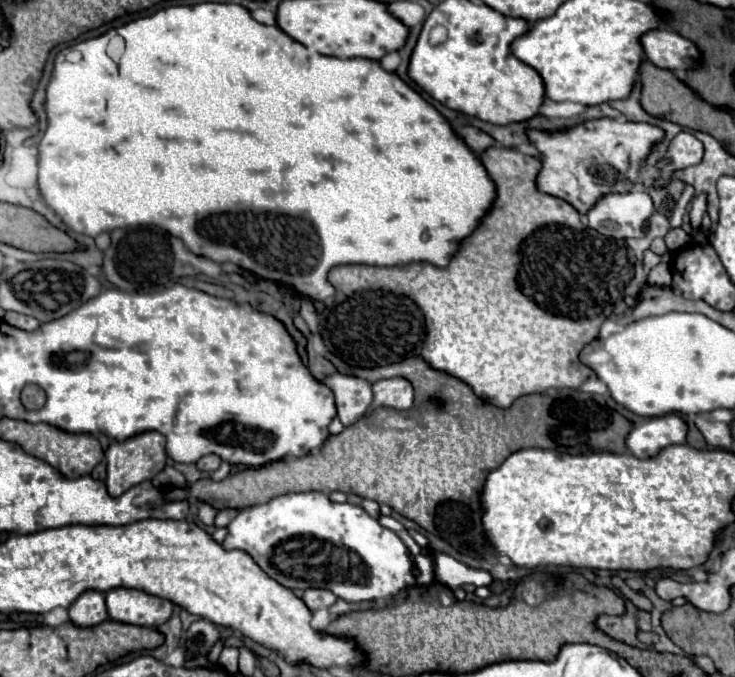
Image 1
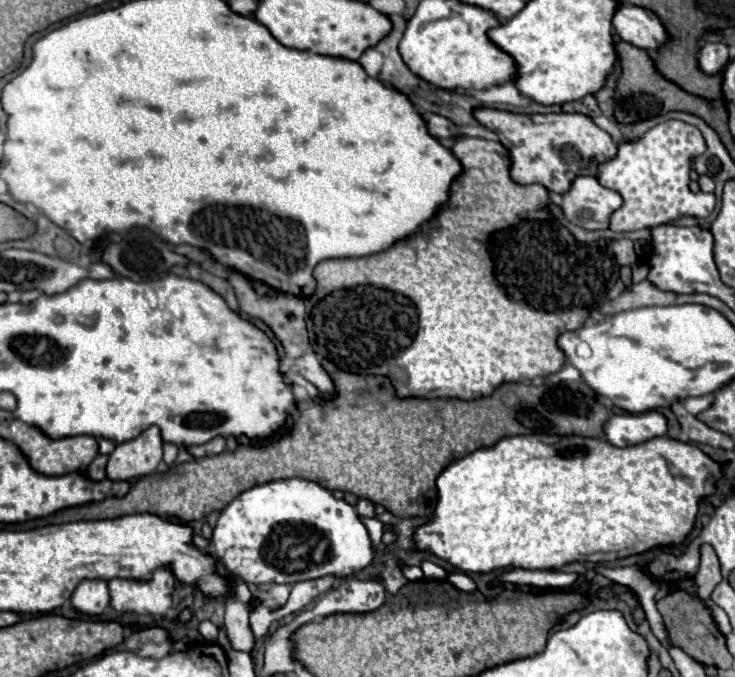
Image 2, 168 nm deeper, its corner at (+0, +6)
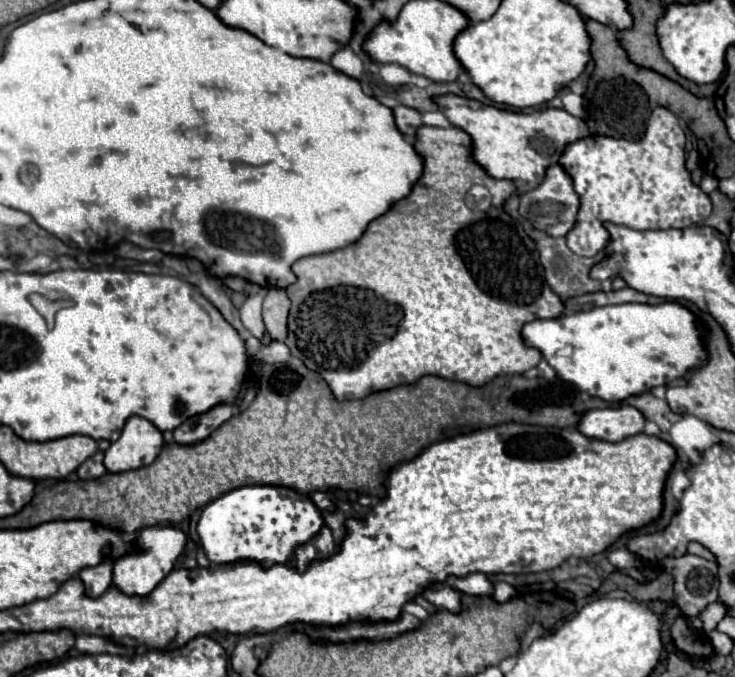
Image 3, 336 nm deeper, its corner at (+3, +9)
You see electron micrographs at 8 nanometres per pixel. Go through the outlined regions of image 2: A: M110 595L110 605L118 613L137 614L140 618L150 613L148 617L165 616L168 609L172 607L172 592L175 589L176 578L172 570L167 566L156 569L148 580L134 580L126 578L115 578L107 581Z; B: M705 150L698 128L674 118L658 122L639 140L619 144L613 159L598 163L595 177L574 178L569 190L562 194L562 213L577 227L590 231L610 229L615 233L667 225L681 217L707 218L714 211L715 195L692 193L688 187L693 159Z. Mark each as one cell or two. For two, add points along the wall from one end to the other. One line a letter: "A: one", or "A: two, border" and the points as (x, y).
A: one
B: two, border (595, 177), (603, 186), (610, 188), (621, 198), (621, 205), (609, 217), (607, 228)

